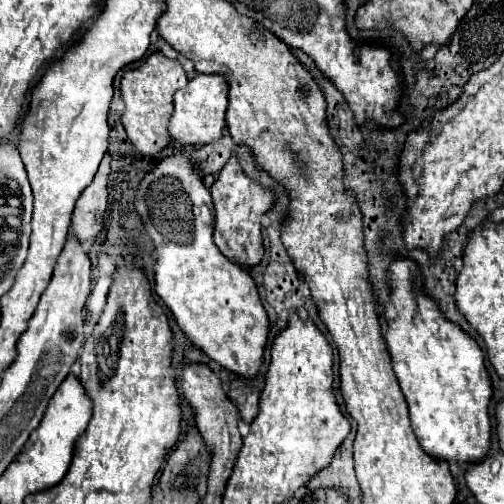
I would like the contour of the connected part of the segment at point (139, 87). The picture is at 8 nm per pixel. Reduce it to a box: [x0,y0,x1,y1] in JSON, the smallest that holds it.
[121,52,187,156]

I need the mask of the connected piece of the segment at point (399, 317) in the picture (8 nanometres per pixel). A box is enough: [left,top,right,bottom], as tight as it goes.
[383,256,491,462]

